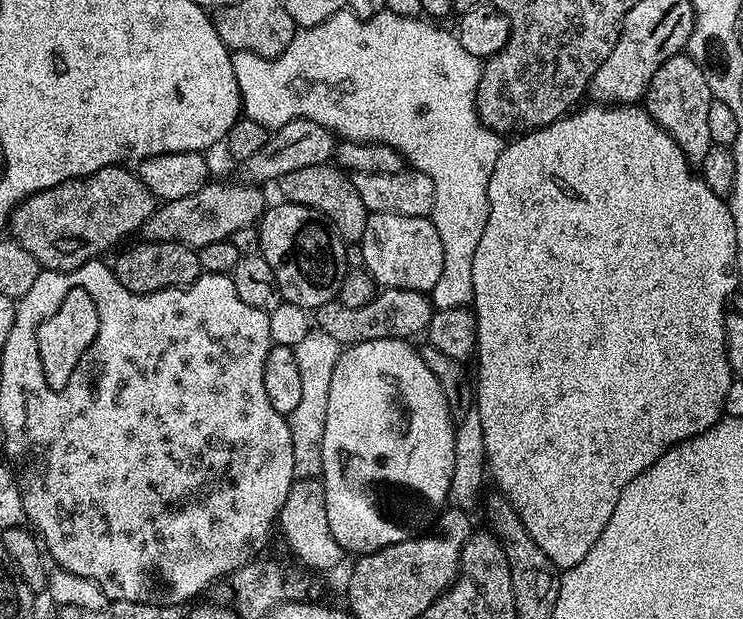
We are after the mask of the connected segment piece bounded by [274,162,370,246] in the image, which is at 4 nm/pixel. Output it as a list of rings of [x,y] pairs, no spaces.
[[[335,163],[290,170],[290,174],[282,174],[282,178],[275,181],[274,188],[280,191],[281,201],[318,210],[318,214],[324,216],[332,231],[349,245],[359,245],[362,234],[366,234],[366,222],[370,214],[366,210],[366,205],[362,203],[351,175]]]

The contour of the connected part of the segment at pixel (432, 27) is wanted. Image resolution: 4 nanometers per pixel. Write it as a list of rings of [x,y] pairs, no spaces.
[[[349,10],[336,12],[330,18],[326,18],[322,24],[301,27],[282,55],[269,58],[253,52],[232,52],[232,65],[234,66],[234,78],[238,78],[240,107],[247,119],[258,122],[269,130],[280,128],[291,120],[309,120],[326,126],[326,130],[330,130],[333,136],[340,140],[353,140],[363,144],[385,144],[402,153],[405,161],[415,171],[426,174],[430,182],[434,182],[436,206],[430,219],[432,225],[438,230],[438,238],[442,238],[442,278],[438,278],[438,286],[432,288],[430,299],[433,309],[454,310],[455,308],[468,308],[474,298],[474,250],[478,250],[482,230],[486,230],[490,174],[494,174],[494,162],[498,162],[498,154],[502,154],[506,140],[501,133],[481,124],[480,115],[476,113],[476,91],[480,81],[481,57],[462,50],[460,39],[451,31],[447,32],[446,29],[439,28],[436,24],[439,23],[429,22],[427,19],[415,16],[399,16],[387,10],[381,10],[367,18],[361,18],[357,13]]]

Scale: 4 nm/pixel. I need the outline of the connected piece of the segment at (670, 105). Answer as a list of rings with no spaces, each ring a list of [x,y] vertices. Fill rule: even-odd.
[[[687,54],[671,56],[660,67],[658,74],[650,82],[648,92],[644,95],[642,104],[652,115],[659,128],[664,128],[678,142],[684,157],[689,164],[699,166],[708,156],[708,151],[714,148],[710,138],[709,111],[710,102],[714,99],[710,86],[702,74],[702,70]]]

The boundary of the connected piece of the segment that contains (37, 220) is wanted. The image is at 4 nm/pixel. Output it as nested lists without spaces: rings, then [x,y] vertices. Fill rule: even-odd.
[[[113,166],[27,196],[12,212],[10,236],[26,250],[30,250],[30,254],[34,254],[41,269],[49,272],[69,272],[88,260],[103,257],[103,252],[110,251],[119,240],[127,241],[131,232],[139,233],[146,218],[150,218],[157,207],[156,197],[150,190],[146,190],[146,186],[133,169],[131,172],[128,166]]]

